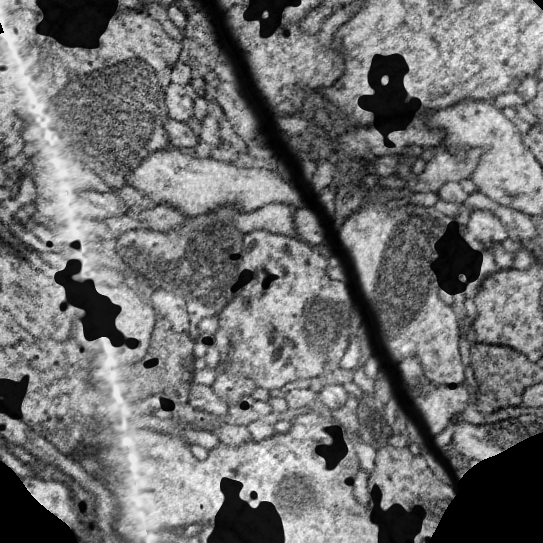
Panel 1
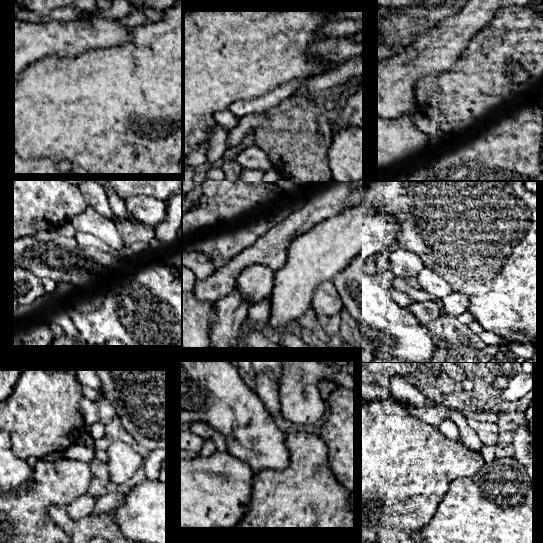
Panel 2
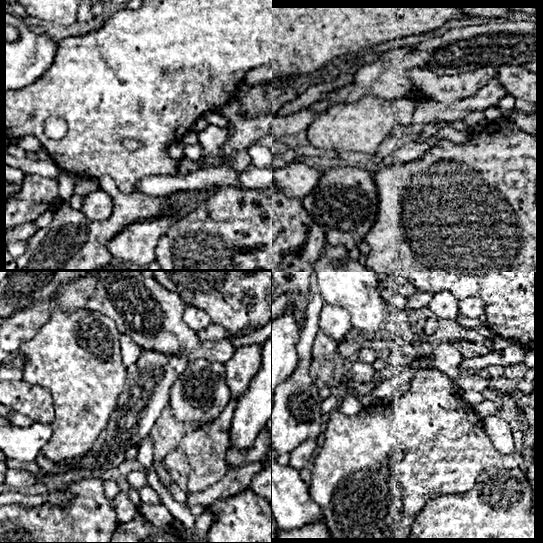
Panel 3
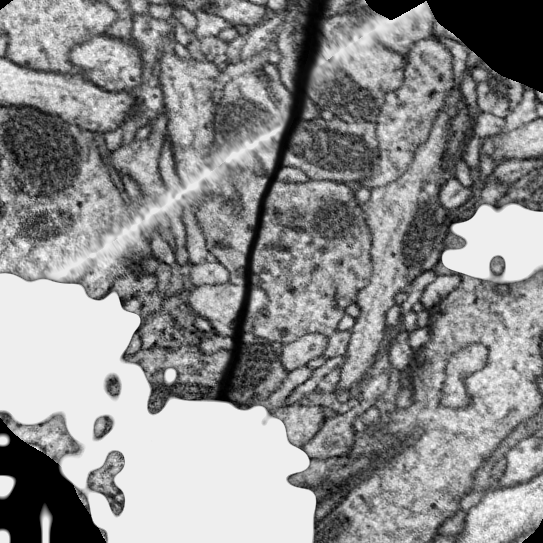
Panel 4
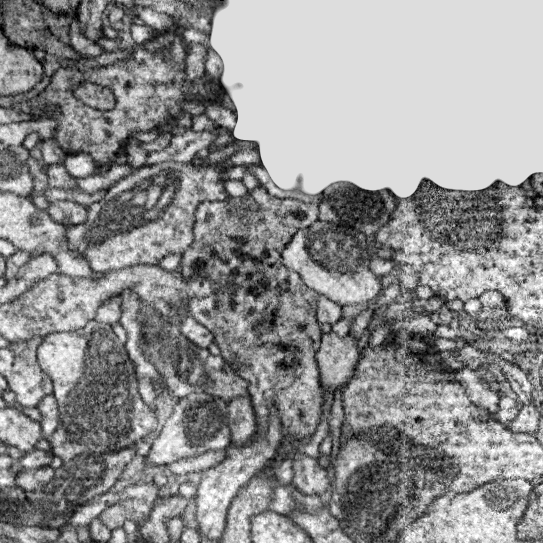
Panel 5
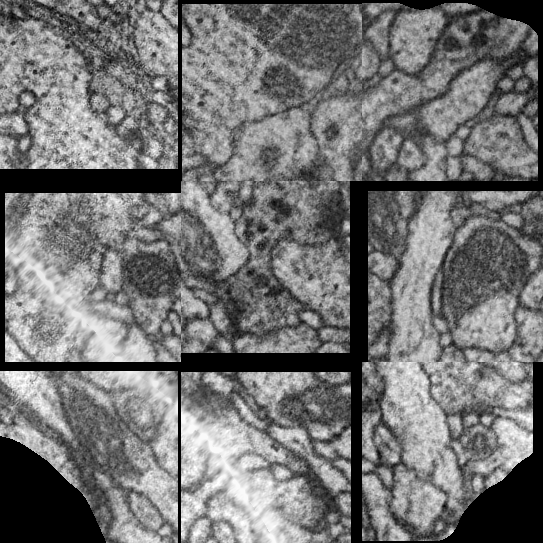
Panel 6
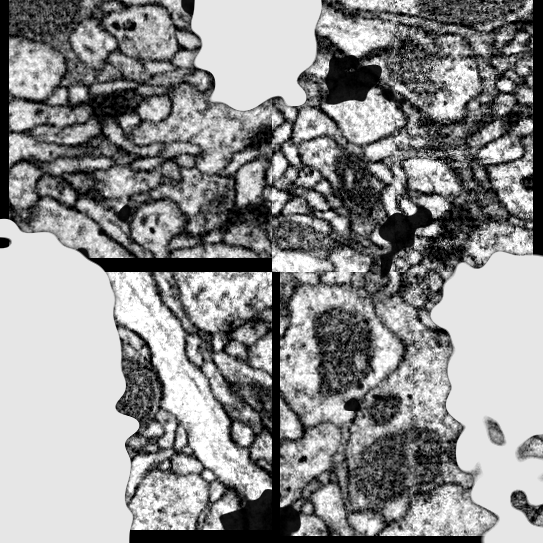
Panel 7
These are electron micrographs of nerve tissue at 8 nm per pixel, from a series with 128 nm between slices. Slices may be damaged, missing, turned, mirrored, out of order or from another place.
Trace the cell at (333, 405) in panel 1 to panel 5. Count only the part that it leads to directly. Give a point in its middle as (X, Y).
(68, 214)

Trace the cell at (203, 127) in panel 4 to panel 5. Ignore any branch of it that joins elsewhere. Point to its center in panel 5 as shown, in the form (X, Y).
(217, 488)

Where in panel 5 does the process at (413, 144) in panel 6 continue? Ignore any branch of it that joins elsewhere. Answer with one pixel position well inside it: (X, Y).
(208, 459)

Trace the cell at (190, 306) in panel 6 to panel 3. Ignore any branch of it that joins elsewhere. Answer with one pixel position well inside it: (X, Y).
(296, 183)

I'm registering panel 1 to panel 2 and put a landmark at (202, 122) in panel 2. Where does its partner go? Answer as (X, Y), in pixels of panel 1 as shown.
(210, 445)

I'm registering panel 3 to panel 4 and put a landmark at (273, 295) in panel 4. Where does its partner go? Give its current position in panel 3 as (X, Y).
(279, 251)

